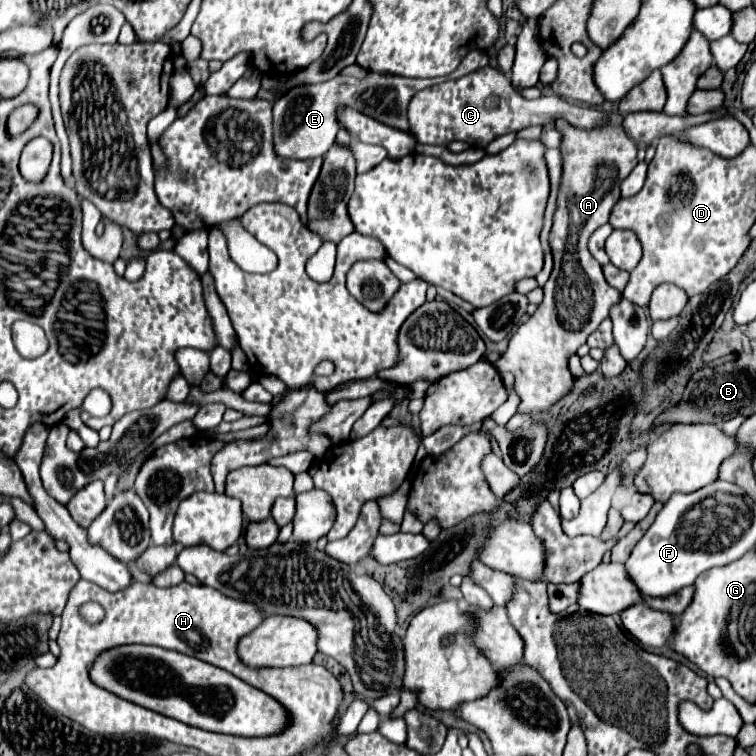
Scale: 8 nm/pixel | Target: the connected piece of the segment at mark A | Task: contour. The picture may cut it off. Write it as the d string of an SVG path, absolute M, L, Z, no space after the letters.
M606 113L598 129L580 129L559 118L555 126L562 133L564 173L558 193L558 209L550 233L554 271L544 285L544 301L536 313L522 323L510 337L506 353L494 363L500 373L512 371L520 405L516 413L530 417L546 413L562 401L574 387L568 359L586 343L588 335L608 317L612 305L620 303L622 293L604 279L600 263L588 251L590 233L608 223L610 211L620 199L620 181L636 167L636 143L622 129L620 113Z

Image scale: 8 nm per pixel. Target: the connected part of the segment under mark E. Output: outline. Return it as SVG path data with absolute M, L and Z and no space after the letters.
M472 51L462 65L452 71L446 77L434 77L434 79L412 79L412 77L402 77L402 75L390 75L390 73L370 73L364 79L354 79L348 77L348 81L340 81L340 75L316 83L316 85L296 85L288 89L276 103L274 103L274 145L276 153L288 159L312 159L312 157L322 157L332 143L336 141L336 133L340 129L340 119L338 119L338 109L342 107L352 107L358 109L360 113L396 127L408 131L408 119L406 119L406 109L408 101L412 95L424 87L450 81L450 79L460 79L476 69L482 69L488 65L488 55L484 51Z

